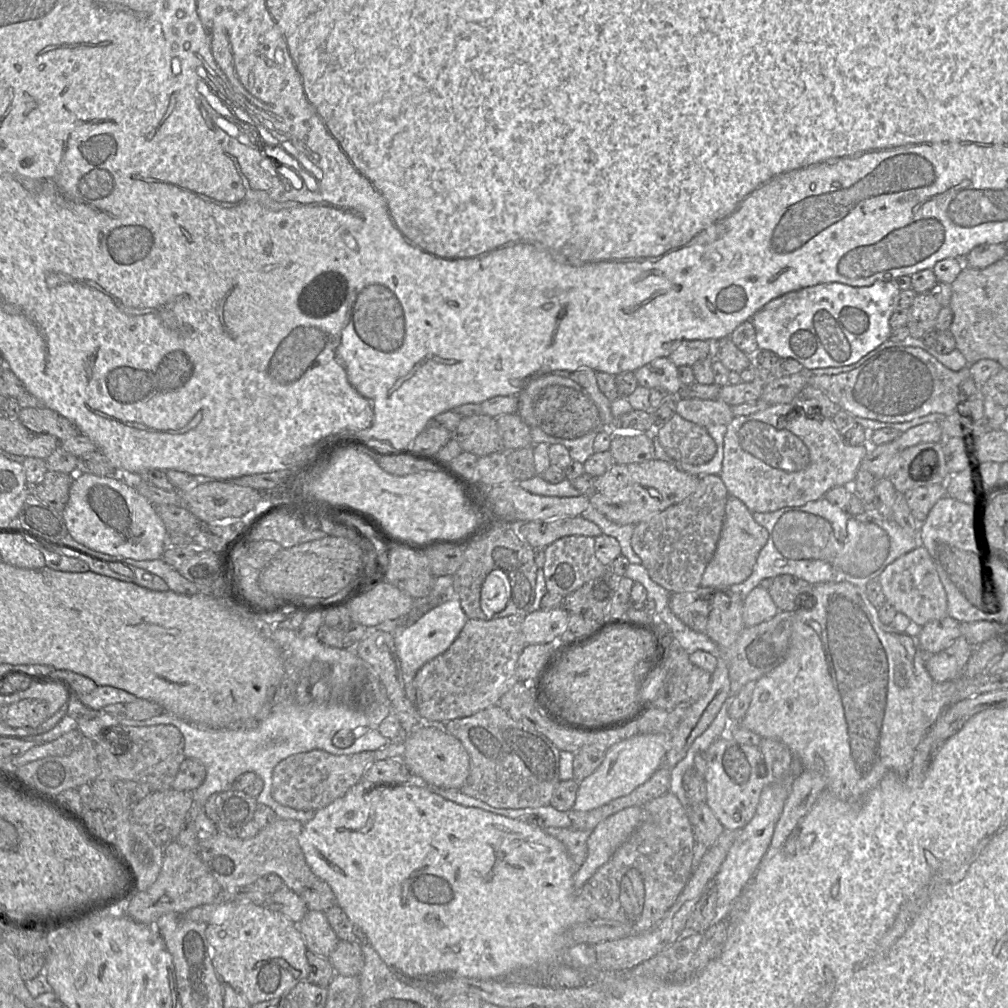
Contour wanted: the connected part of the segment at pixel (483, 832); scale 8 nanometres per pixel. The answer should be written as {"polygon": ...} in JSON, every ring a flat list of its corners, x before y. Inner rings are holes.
{"polygon":[[360,780,352,786,347,793,329,804,328,806,315,812,314,817,303,825,302,832,299,836,299,844,304,853,307,864,316,877,325,881,332,889,335,897,336,904,345,912,349,919,361,928,368,939,368,944,379,954,384,963,404,982,407,984,420,987,424,989,427,984,437,983,444,978,451,976,462,976,467,978,476,979,495,979,501,978,507,973,517,968,546,968,546,966,561,965,558,962,560,952,576,942,570,942,568,937,569,929,581,922,585,922,591,918,587,909,581,905,581,901,577,900,578,891,574,889,573,876,577,870,574,870,573,862,564,846,564,844,555,837,548,835,542,828,538,826,531,826,520,819,512,819,502,815,497,815,477,807,466,807,457,804,453,801,447,800,442,796,434,793,426,785,418,782,411,781,404,784,382,784,386,786,374,787,369,781]]}

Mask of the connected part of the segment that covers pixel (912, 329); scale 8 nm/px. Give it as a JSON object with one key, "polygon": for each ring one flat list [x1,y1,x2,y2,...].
{"polygon":[[930,293,917,294,908,310,906,324,909,334,921,339,930,331,935,330,936,319,942,306]]}

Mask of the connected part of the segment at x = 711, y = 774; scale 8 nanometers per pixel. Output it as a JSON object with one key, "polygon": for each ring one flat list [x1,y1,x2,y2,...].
{"polygon":[[727,733,707,749,706,762,706,803,725,829,742,830,754,817,766,786,759,747,738,743]]}

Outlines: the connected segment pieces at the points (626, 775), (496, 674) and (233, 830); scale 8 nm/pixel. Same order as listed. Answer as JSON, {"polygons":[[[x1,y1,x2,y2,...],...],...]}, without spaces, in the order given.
{"polygons":[[[642,734,622,740,610,746,601,765,582,782,579,788,573,810,589,811,610,801,626,796,634,789,649,780,663,765,670,748,671,735]],[[509,615,492,620,468,619,451,646,418,670,413,680,415,706,424,723,444,725,471,716,495,705,518,682,516,664,528,645,522,632,525,617]],[[230,789,212,794,205,802,203,811,218,832,238,837,240,829,253,819,256,806,256,798,244,791]]]}

